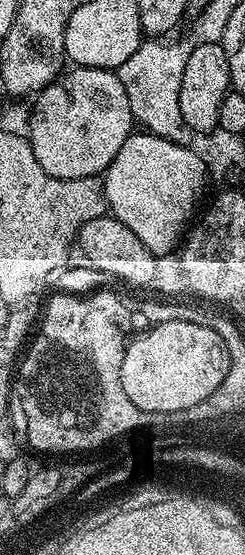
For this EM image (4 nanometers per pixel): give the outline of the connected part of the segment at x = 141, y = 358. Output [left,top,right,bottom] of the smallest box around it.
[121,321,225,414]

